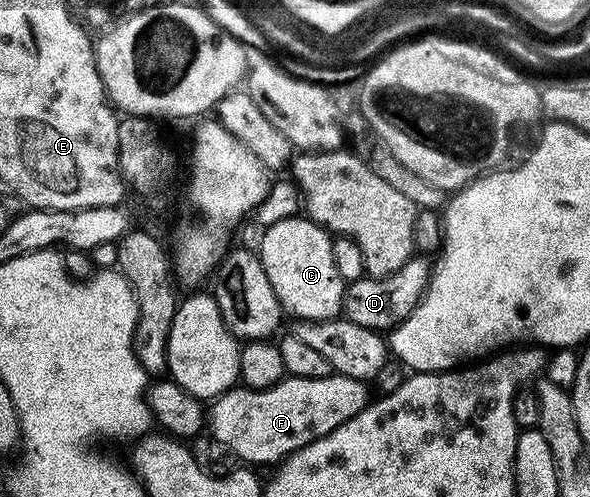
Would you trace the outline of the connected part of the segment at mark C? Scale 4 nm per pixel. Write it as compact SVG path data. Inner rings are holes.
M296 215L264 226L259 258L282 310L293 319L328 321L342 312L346 282L335 271L333 242L321 226Z

